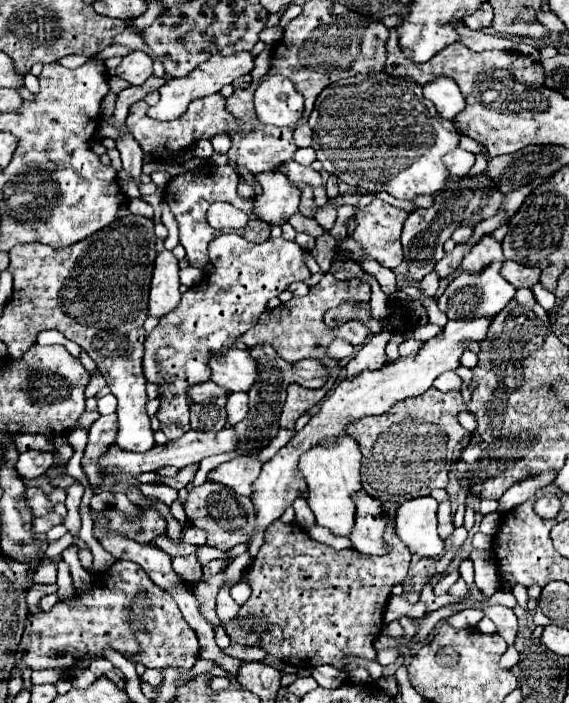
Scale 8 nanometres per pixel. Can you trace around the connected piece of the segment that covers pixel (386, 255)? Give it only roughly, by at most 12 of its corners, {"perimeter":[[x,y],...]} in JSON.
{"perimeter":[[374,198],[352,236],[380,266],[402,262],[408,212]]}

